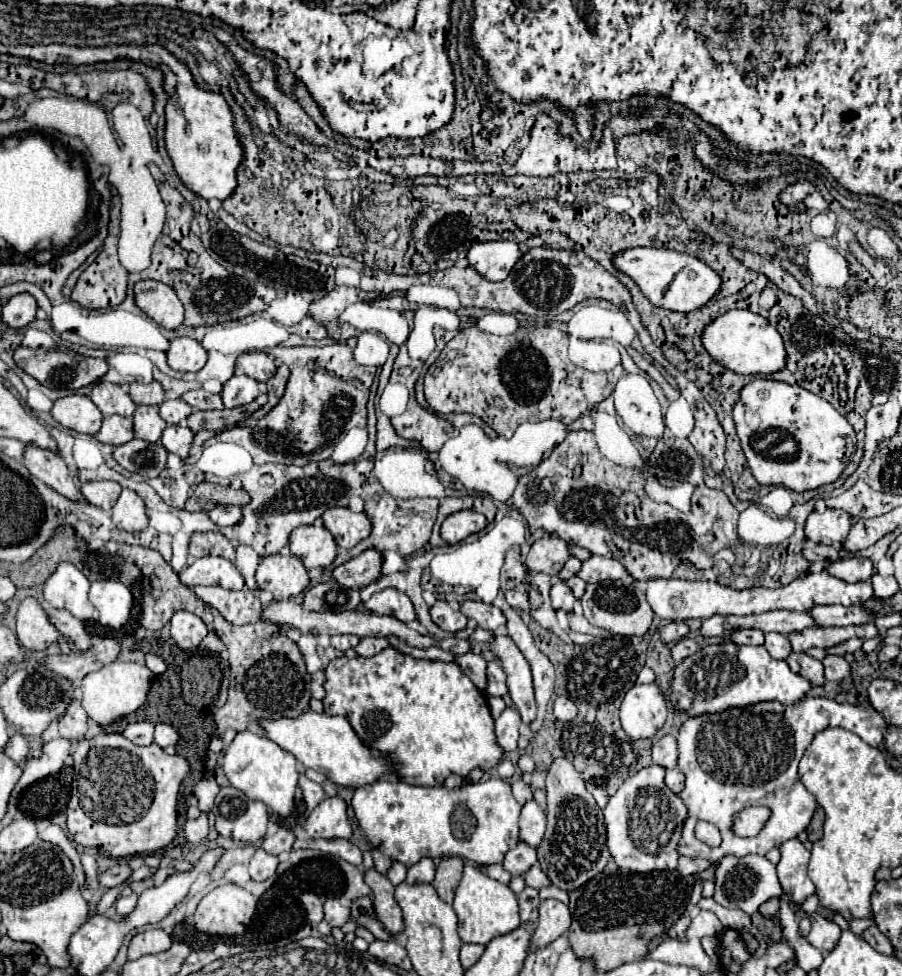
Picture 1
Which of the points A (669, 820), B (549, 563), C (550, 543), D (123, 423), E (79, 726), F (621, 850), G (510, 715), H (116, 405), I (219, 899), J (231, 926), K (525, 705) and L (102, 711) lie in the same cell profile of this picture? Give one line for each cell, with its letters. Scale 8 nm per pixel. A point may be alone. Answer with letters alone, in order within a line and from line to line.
A F
B C
D
E
G
H
I J
K
L

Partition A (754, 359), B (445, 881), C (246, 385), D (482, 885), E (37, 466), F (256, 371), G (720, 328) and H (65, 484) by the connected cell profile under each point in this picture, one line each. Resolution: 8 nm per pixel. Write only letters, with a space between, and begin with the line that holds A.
A G
B
C
D
E H
F

